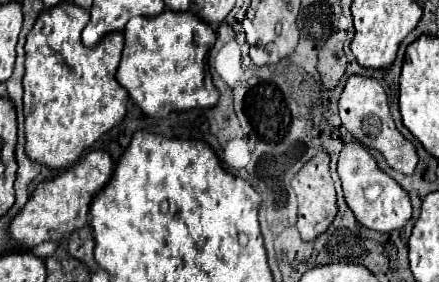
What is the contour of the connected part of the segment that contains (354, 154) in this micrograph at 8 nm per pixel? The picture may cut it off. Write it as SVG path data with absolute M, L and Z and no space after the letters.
M349 142L343 146L337 162L337 174L343 184L345 202L353 210L361 226L377 232L395 232L409 222L411 202L407 192L403 192L401 186L397 186L397 182L391 176L377 168L377 162L369 154L369 150L363 148L359 142Z

